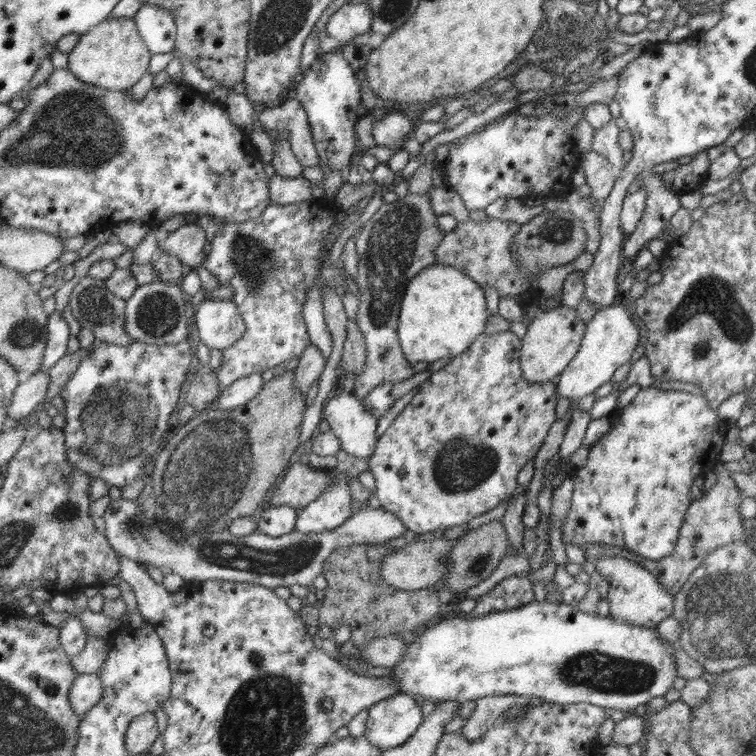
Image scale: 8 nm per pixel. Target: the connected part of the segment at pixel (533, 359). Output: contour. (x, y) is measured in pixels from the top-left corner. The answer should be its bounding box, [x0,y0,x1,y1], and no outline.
[519,304,587,386]

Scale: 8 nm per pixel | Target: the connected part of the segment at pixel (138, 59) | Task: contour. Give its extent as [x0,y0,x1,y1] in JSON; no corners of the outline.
[68,18,152,90]

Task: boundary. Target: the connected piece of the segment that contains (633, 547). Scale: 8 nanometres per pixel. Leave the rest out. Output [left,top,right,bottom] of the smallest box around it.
[561,387,727,559]

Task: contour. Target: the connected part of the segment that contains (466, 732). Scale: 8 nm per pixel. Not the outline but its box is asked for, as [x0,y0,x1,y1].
[461,695,533,741]

